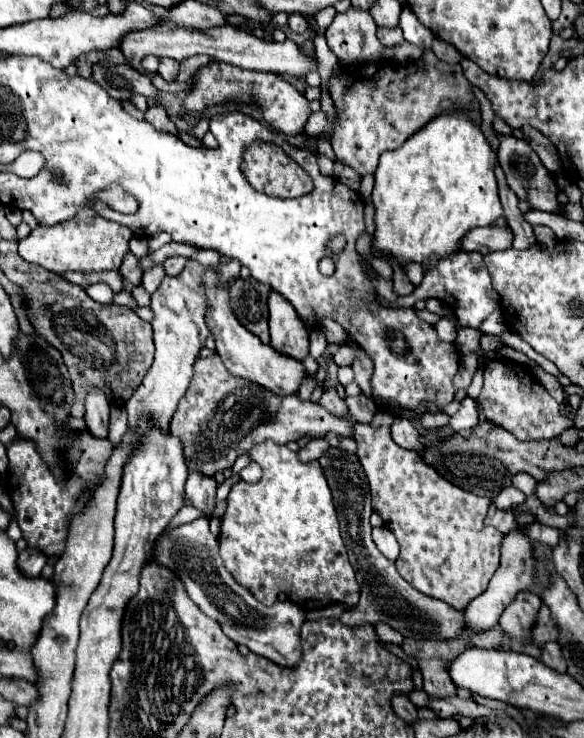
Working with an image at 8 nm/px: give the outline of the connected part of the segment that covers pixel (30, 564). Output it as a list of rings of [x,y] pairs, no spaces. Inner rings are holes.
[[[25,548],[21,554],[19,554],[19,568],[23,570],[23,574],[27,578],[37,578],[41,574],[41,568],[45,566],[47,558],[45,554],[41,554],[41,550],[33,550],[33,548]]]

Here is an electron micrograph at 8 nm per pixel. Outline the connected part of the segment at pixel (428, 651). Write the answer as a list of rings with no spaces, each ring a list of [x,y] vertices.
[[[405,638],[401,644],[403,652],[419,662],[425,692],[431,698],[449,698],[457,696],[457,686],[451,682],[447,674],[447,664],[463,650],[471,648],[467,638],[449,640],[449,642],[433,642],[433,640],[411,640]]]

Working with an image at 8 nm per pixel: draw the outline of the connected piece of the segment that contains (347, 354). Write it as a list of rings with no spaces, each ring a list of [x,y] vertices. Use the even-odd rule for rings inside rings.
[[[343,344],[343,346],[339,348],[339,352],[333,354],[333,360],[335,360],[337,366],[349,366],[349,364],[353,362],[353,356],[355,356],[353,348],[349,348],[347,344]]]

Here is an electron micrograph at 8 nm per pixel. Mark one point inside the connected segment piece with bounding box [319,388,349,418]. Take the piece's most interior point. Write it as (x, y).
(332, 402)

